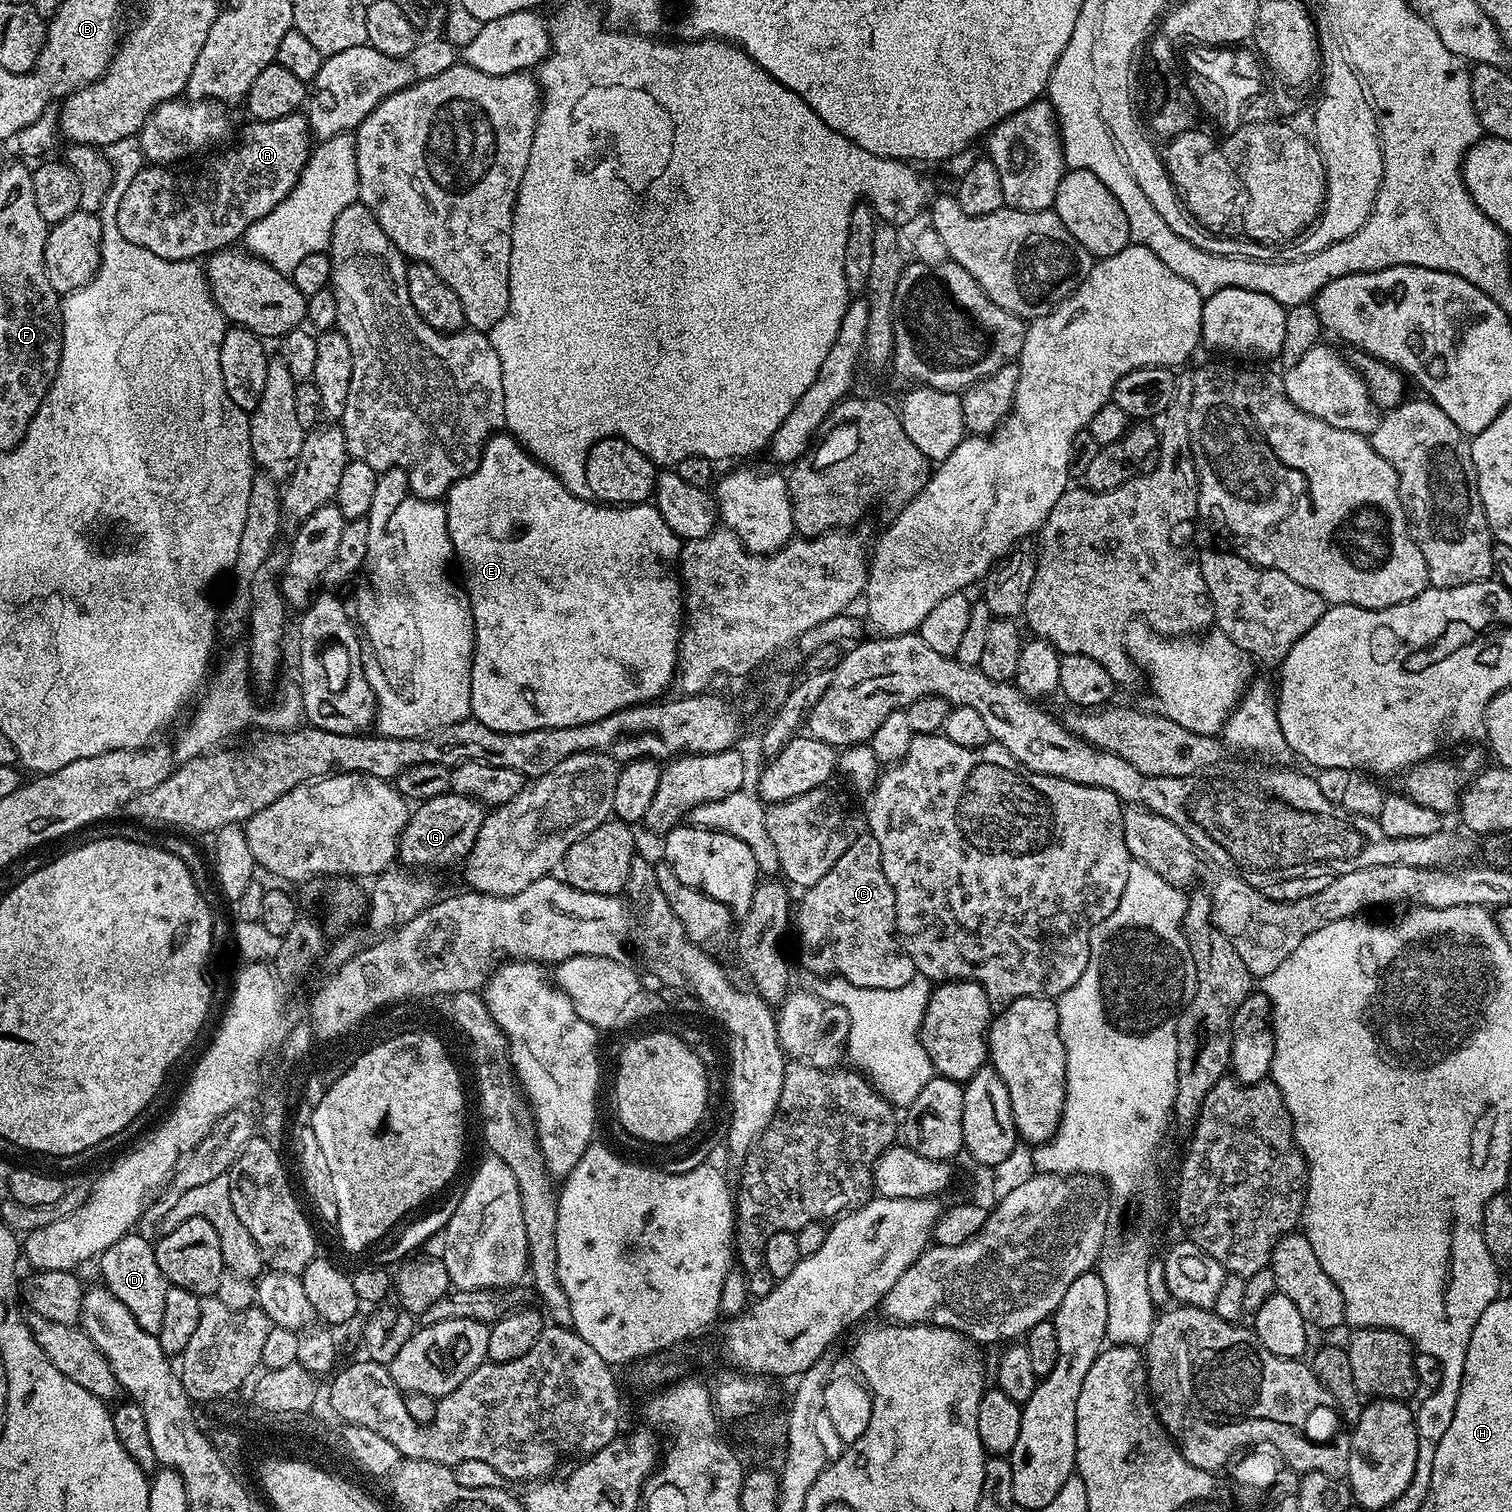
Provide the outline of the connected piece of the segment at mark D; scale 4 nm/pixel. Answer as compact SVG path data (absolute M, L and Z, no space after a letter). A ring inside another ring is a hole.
M129 1234L118 1238L114 1246L110 1246L98 1257L100 1276L104 1279L101 1281L108 1287L110 1294L114 1294L114 1298L118 1298L118 1302L122 1302L122 1306L126 1306L130 1314L134 1314L134 1322L138 1322L142 1330L158 1334L162 1330L166 1290L170 1285L162 1270L158 1270L153 1241L136 1235Z

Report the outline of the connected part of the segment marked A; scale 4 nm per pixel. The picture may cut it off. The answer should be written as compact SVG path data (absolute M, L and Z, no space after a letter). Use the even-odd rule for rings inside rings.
M295 112L277 120L258 120L248 122L237 144L229 143L221 156L212 156L197 172L175 172L172 166L145 166L126 186L122 198L116 203L118 230L126 242L158 254L167 260L194 260L207 258L213 252L235 245L244 232L258 218L266 218L282 198L294 190L300 181L308 157L312 154L314 137L308 126L307 115Z

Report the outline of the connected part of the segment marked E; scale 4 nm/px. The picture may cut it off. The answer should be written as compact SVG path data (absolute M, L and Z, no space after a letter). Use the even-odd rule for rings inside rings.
M497 434L488 439L488 444L484 447L484 453L482 453L480 461L478 462L478 470L474 470L474 474L470 474L466 478L454 482L454 486L448 491L444 509L446 510L446 522L448 523L450 538L452 539L452 550L455 559L458 561L458 572L459 568L461 572L459 572L459 575L462 577L462 587L464 591L468 593L470 610L474 618L476 645L474 646L474 654L472 655L470 702L472 703L471 715L478 722L482 722L482 726L490 726L490 730L498 730L499 732L529 732L530 730L542 730L543 728L582 726L586 722L598 722L602 718L606 718L618 710L631 708L634 704L646 704L659 701L661 697L665 695L664 687L666 687L671 680L673 683L674 677L678 672L678 653L680 650L680 633L682 631L681 624L685 611L681 585L678 583L675 575L672 575L673 577L668 576L668 571L670 571L671 568L673 571L674 561L678 556L678 537L672 533L670 526L666 526L666 522L657 508L648 502L633 504L631 506L605 506L603 503L593 502L591 499L570 494L570 490L566 490L566 486L562 486L562 482L558 482L556 475L544 464L539 464L539 462L516 441L515 436L511 434Z

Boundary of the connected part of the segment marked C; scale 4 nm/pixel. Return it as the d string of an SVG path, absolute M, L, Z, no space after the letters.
M858 834L854 838L854 842L850 846L850 850L846 850L846 854L842 854L842 858L838 858L838 862L834 862L834 866L830 866L830 870L822 878L818 878L818 882L814 882L814 886L803 889L801 898L799 897L797 908L794 912L794 932L800 935L800 940L804 943L804 948L808 953L805 954L804 960L812 968L825 968L825 973L833 976L840 976L846 982L850 982L859 988L869 988L870 990L898 990L898 986L906 986L906 982L910 982L910 978L918 975L914 962L910 962L910 958L901 949L899 939L896 934L896 907L894 906L894 890L890 890L890 882L886 882L886 874L882 874L882 850L878 838L874 838L870 834Z

